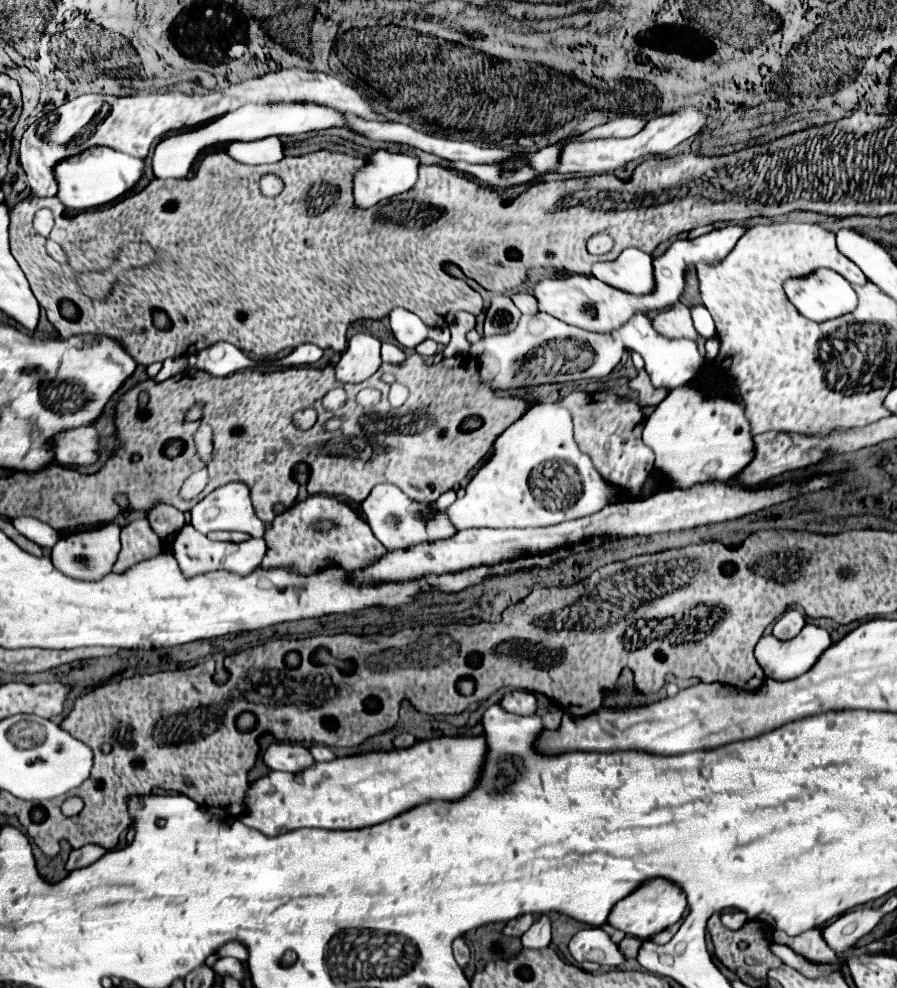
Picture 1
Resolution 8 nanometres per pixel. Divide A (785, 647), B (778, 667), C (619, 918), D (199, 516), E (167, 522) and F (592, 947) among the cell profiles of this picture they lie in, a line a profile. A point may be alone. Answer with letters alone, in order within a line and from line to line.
A B
C
D
E
F

